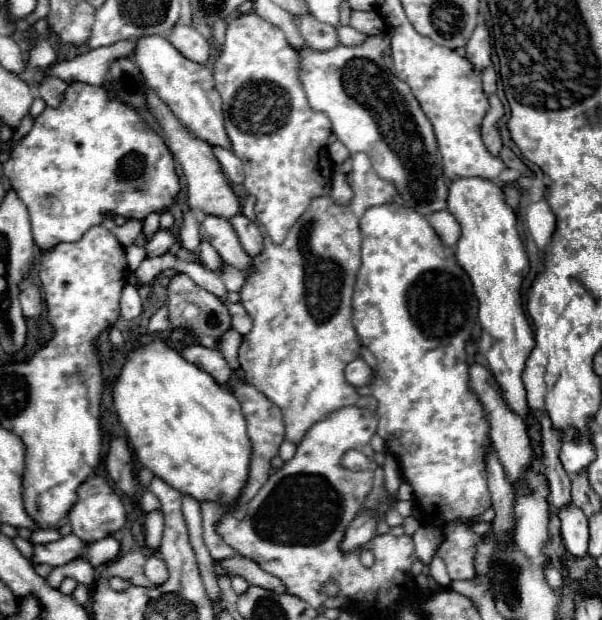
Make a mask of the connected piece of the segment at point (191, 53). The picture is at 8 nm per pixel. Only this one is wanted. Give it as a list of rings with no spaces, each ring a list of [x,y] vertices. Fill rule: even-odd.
[[[177,24],[169,32],[169,42],[189,60],[205,64],[211,56],[211,46],[209,42],[193,28],[187,24]]]

